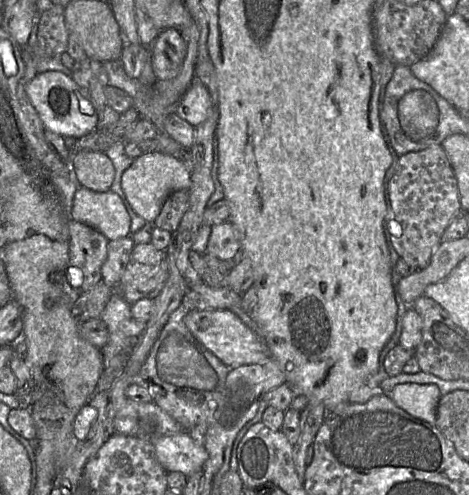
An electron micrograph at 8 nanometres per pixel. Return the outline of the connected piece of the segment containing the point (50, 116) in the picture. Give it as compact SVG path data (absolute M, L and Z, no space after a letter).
M46 71L38 73L25 85L25 92L32 105L39 114L39 118L46 130L52 131L63 137L82 137L97 128L98 115L90 101L90 94L85 88L79 87L77 83L60 71Z

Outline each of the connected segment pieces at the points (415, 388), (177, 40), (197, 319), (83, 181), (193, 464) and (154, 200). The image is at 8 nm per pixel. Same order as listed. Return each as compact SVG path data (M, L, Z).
M403 383L388 393L397 406L410 415L436 425L436 411L441 398L435 384Z
M166 28L161 31L150 49L154 74L159 80L169 80L176 77L186 54L184 39L175 28Z
M190 310L184 318L184 323L191 334L229 368L263 363L271 358L261 335L230 310Z
M71 151L71 170L79 185L96 192L109 191L115 176L112 161L100 151Z
M188 431L161 436L152 444L158 462L167 472L181 472L189 477L203 469L208 458L201 439Z
M152 151L134 159L123 173L121 185L136 214L146 222L153 224L168 196L178 190L189 190L191 186L190 175L191 173L187 171L178 157Z

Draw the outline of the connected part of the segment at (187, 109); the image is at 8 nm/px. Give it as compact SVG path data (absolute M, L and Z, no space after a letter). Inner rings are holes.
M194 79L176 106L177 114L193 127L204 122L213 108L211 95L207 87Z

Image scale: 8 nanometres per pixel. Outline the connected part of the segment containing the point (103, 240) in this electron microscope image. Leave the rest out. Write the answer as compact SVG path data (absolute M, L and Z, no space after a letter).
M70 219L69 229L69 266L82 273L82 279L70 284L80 291L87 292L102 280L101 269L107 258L109 240L94 228Z

